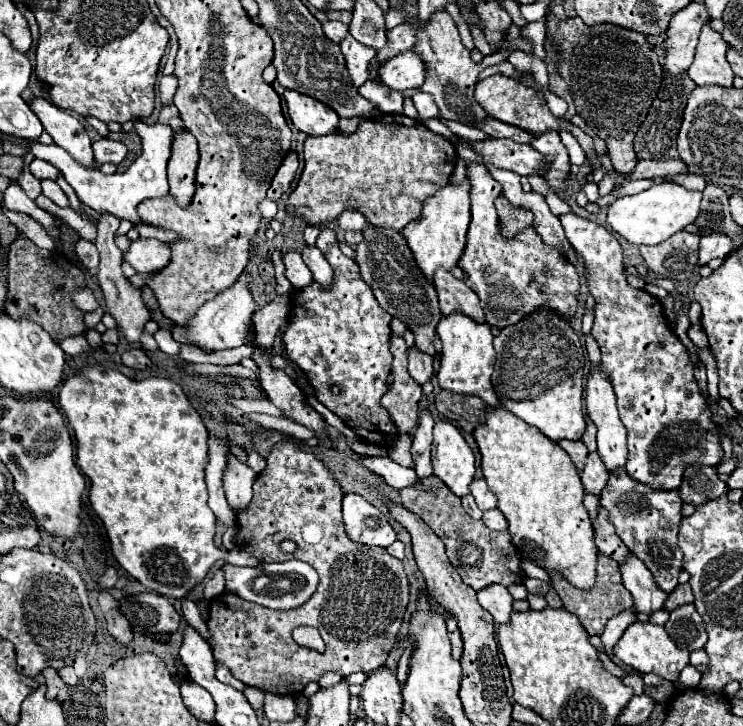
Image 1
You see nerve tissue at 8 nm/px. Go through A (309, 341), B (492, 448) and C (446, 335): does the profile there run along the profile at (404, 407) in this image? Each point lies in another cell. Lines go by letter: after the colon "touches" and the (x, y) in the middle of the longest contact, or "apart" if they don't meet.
A: touches (387, 410)
B: apart
C: apart

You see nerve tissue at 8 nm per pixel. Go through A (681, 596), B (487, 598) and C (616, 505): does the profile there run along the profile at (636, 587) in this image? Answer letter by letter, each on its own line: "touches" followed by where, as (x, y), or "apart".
A: touches (665, 600)
B: apart
C: touches (649, 571)

